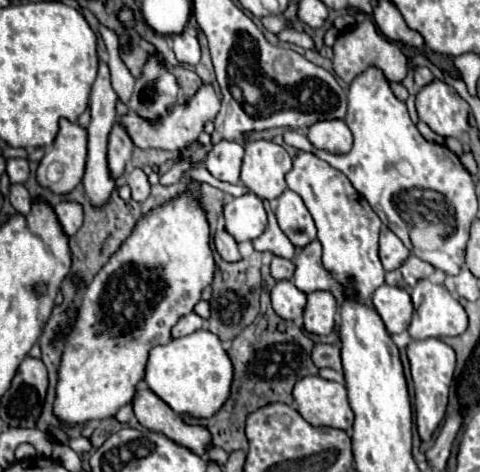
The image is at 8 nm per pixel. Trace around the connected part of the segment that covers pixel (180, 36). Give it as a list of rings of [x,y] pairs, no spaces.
[[[190,31],[176,33],[176,35],[172,35],[172,41],[174,41],[172,49],[180,63],[196,65],[200,61],[200,45],[198,45],[198,39],[194,33],[190,33]]]

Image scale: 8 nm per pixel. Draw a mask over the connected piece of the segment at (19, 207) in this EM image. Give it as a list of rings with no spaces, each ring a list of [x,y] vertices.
[[[12,185],[10,187],[10,203],[18,213],[26,215],[26,213],[30,213],[34,201],[32,201],[32,197],[24,185]]]

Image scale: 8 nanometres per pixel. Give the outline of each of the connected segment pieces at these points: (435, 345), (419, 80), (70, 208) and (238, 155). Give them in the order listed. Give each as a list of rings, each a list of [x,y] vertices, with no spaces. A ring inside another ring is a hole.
[[[436,337],[422,339],[422,341],[412,339],[406,347],[406,355],[410,361],[410,373],[412,373],[412,381],[414,381],[414,405],[416,405],[418,433],[420,433],[422,441],[430,441],[432,433],[436,431],[436,427],[440,425],[440,421],[444,419],[444,413],[446,413],[448,387],[452,383],[454,365],[456,365],[454,349],[450,349],[450,345],[446,345],[442,339],[436,339]]]
[[[414,67],[414,83],[418,87],[424,87],[432,79],[434,79],[434,75],[432,75],[432,71],[428,67]]]
[[[58,203],[54,207],[54,213],[62,225],[62,231],[72,237],[82,227],[82,207],[78,203]]]
[[[218,141],[206,157],[206,169],[220,181],[240,183],[242,157],[244,157],[242,143],[238,143],[238,141]]]

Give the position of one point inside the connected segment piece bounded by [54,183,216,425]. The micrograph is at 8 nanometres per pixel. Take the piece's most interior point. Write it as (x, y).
(157, 276)

